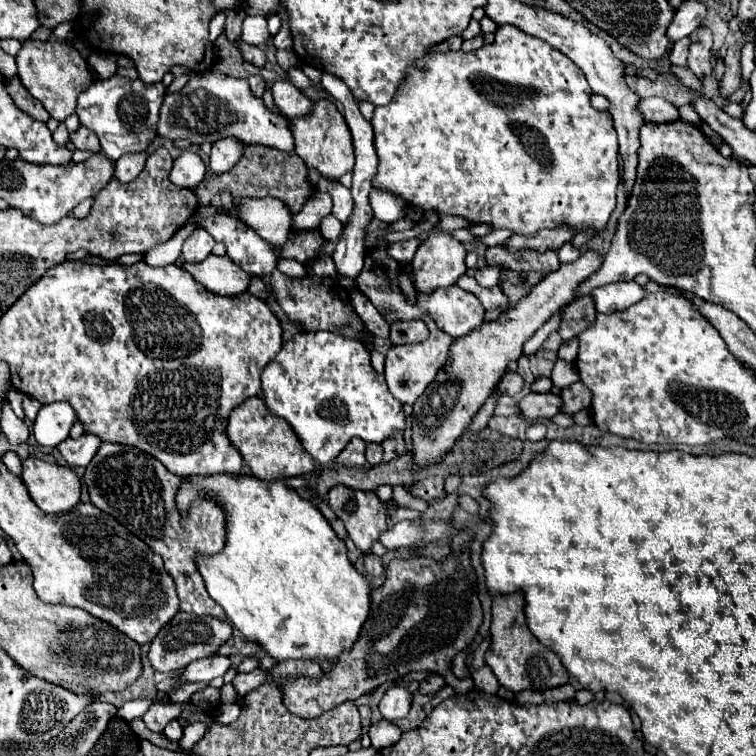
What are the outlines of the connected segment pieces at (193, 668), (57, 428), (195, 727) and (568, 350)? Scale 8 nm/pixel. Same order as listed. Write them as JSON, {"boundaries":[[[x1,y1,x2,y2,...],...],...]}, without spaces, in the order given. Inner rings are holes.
{"boundaries":[[[212,655,212,657,204,657,200,661,192,661,192,665,188,665,188,669,184,669,182,677,184,681,204,681,210,683,214,677,224,677,224,673,230,669,230,657,224,655]],[[66,401,42,405,34,421,34,437,44,447,56,447,68,437,70,427,78,421,76,411]],[[190,723,188,727,184,727,184,735,180,739,180,745,182,749,192,749,196,741,200,741,200,737,206,733,208,725,204,723]],[[570,339,570,341,562,343,560,349,558,349,558,357,564,359,564,361,568,361,568,363,574,363,576,361,576,353,578,353,576,339]]]}

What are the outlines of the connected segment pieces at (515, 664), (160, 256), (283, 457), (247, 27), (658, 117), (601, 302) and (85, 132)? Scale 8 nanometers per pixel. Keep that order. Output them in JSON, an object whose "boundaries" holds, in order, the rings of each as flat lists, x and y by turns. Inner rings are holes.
{"boundaries":[[[514,591,510,595,494,597,492,605,492,643,486,651,486,663,492,667,494,675,498,677,500,685,510,691,522,689,550,689,568,683,568,671,564,669,560,657,544,647,528,629,526,615,524,615,524,593]],[[186,223,170,241,166,241,164,245,156,245,148,253,144,253,144,263,156,265,156,267,176,263,176,259,180,257,180,249,182,249,184,237,188,237,188,233,192,233,194,229,196,229,194,223]],[[252,397,244,401,240,407,236,407,230,413,228,421,228,437,230,441,240,449,246,465,250,467,250,473,262,481,272,479,286,479,296,475,306,475,314,469,312,457,304,451,300,439,296,437,294,429,278,415,272,415,262,397]],[[246,17,242,23,242,41,252,45,262,45,270,39,270,31,266,25,266,17]],[[650,97,640,103,640,111,644,115,644,121,674,121,678,117,678,107,668,103,662,97]],[[634,281,596,287,590,293,590,297,594,299,597,312,604,314,622,311,622,309,638,303,644,295,646,295,644,289]],[[80,127,76,133,72,133,70,135,70,141,80,151,92,151,92,153,98,153,100,151,100,141,98,141,96,133,90,131,90,129,86,129,86,127]]]}

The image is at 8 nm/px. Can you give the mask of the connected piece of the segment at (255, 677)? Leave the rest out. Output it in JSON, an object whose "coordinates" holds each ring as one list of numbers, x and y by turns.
{"coordinates":[[254,669,254,671,250,671,250,673,240,673,234,681,232,681,232,685,238,689,238,693,244,697,244,695,248,695,252,689,256,689,256,687,260,687,260,685,264,685,266,681,268,681,268,671,266,669]]}

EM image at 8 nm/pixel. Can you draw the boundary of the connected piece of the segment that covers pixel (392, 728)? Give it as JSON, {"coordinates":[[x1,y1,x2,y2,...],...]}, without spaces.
{"coordinates":[[382,719,370,727,370,739,372,739,374,749,384,749,388,745,394,745,400,739,400,735,402,735,400,727,386,719]]}

